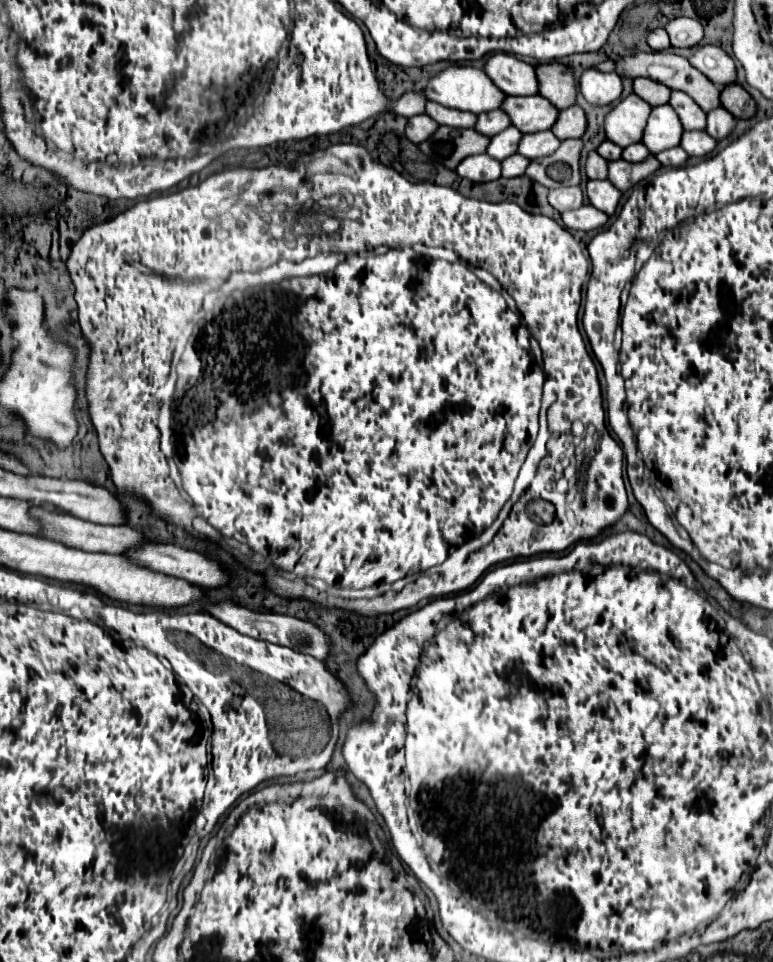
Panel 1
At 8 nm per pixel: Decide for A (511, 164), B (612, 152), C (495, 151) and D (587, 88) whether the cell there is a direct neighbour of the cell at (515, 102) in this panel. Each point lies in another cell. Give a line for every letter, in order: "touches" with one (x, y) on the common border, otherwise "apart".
A: apart
B: apart
C: touches (517, 128)
D: apart

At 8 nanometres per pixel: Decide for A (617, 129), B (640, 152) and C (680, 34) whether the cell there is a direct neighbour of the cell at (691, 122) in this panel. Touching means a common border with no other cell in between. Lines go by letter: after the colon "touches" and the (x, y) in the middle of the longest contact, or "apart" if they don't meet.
A: apart
B: apart
C: apart

